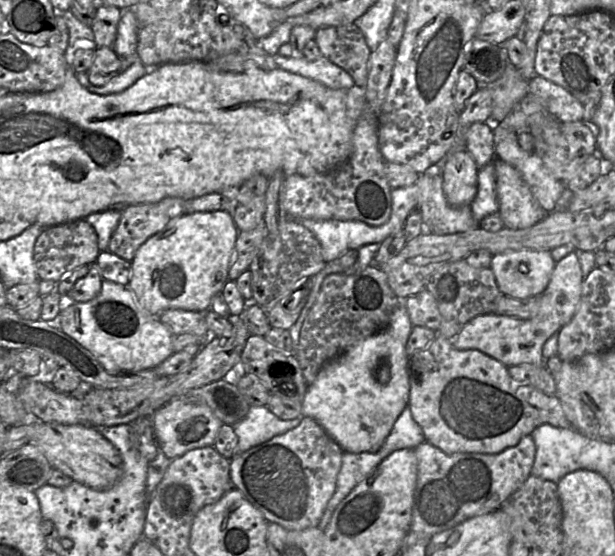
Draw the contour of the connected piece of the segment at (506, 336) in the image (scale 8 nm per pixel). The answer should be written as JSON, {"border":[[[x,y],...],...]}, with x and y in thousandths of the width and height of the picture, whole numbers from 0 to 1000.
{"border":[[[932,451],[904,471],[891,514],[880,529],[878,554],[862,574],[846,574],[805,563],[777,567],[761,579],[733,613],[745,629],[780,633],[829,658],[886,658],[881,624],[888,612],[920,585],[932,570],[945,534],[950,496],[938,453]]]}

